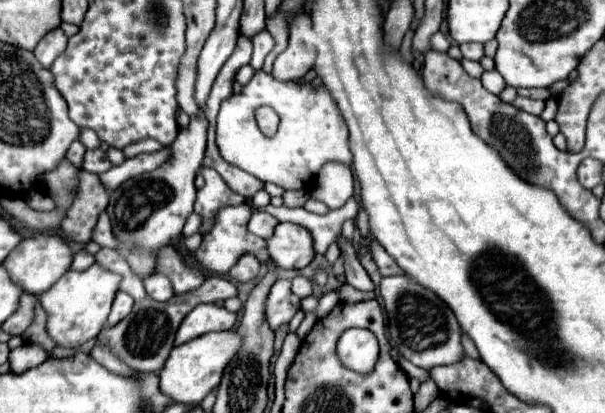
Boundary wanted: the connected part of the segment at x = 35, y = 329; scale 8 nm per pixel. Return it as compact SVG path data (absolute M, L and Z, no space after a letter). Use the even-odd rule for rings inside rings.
M36 305L36 319L28 327L28 331L24 331L22 339L30 341L30 343L40 343L46 351L52 351L56 347L56 343L46 333L46 313L44 313L44 309L40 305Z

